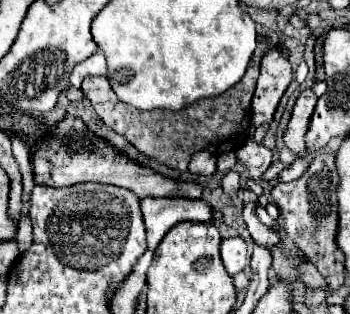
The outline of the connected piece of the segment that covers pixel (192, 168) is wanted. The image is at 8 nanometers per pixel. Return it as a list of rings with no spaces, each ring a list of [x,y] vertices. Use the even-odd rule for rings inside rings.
[[[196,151],[190,157],[188,171],[190,173],[200,173],[200,175],[212,175],[216,169],[216,155],[208,151]]]

